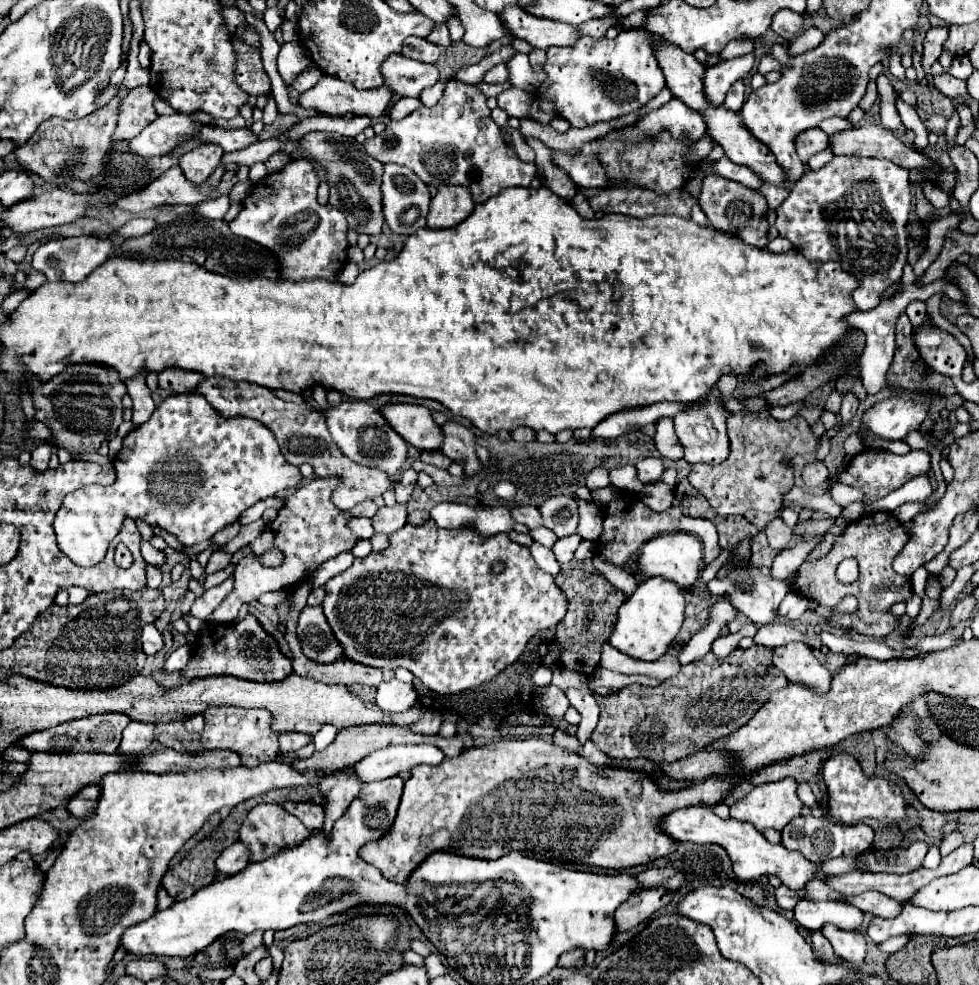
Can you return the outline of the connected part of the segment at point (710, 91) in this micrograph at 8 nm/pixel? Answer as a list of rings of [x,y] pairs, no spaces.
[[[750,53],[708,68],[706,78],[704,78],[704,96],[706,96],[708,104],[720,106],[724,102],[728,88],[736,80],[740,80],[740,70],[742,70],[742,74],[750,74],[755,63],[756,57],[754,53]]]

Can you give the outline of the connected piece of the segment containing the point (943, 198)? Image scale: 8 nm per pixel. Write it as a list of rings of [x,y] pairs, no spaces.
[[[928,182],[923,183],[922,186],[925,197],[935,208],[944,208],[949,205],[951,195],[945,194]]]

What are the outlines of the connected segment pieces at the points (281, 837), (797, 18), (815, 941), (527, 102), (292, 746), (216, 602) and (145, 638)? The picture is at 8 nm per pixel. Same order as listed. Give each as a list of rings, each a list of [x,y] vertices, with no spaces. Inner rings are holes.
[[[258,804],[246,816],[238,842],[250,850],[250,860],[258,862],[276,854],[284,846],[300,844],[310,830],[296,818],[284,812],[280,804]]]
[[[780,10],[774,16],[774,32],[778,36],[782,36],[784,40],[792,40],[796,36],[796,32],[800,32],[800,28],[802,28],[802,14],[798,14],[798,12]]]
[[[814,932],[814,934],[812,934],[812,948],[814,948],[814,952],[818,954],[818,958],[820,958],[820,960],[834,962],[832,946],[830,946],[830,942],[824,938],[824,934],[822,934],[822,932]]]
[[[508,88],[498,96],[498,108],[506,110],[510,116],[524,118],[532,106],[532,96],[520,88]]]
[[[284,732],[280,734],[278,740],[280,740],[280,752],[296,752],[310,742],[310,736],[298,732]]]
[[[230,576],[228,580],[224,580],[220,586],[214,586],[210,590],[206,590],[200,598],[196,598],[196,602],[192,604],[190,614],[192,616],[210,616],[220,604],[222,600],[232,592],[234,588],[234,578]]]
[[[154,622],[146,624],[146,628],[142,632],[142,644],[144,644],[144,652],[148,656],[150,654],[156,654],[162,648],[162,634],[158,632],[158,628],[156,628]]]

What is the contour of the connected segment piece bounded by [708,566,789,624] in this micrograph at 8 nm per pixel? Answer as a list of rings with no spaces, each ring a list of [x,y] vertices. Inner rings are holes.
[[[736,568],[732,570],[724,580],[720,578],[714,578],[710,580],[708,584],[708,590],[712,596],[718,596],[718,594],[728,594],[730,600],[734,602],[736,610],[742,612],[744,616],[748,616],[754,624],[770,624],[776,620],[778,616],[778,606],[786,595],[786,582],[782,580],[774,580],[770,576],[764,576],[760,572],[760,568]]]

